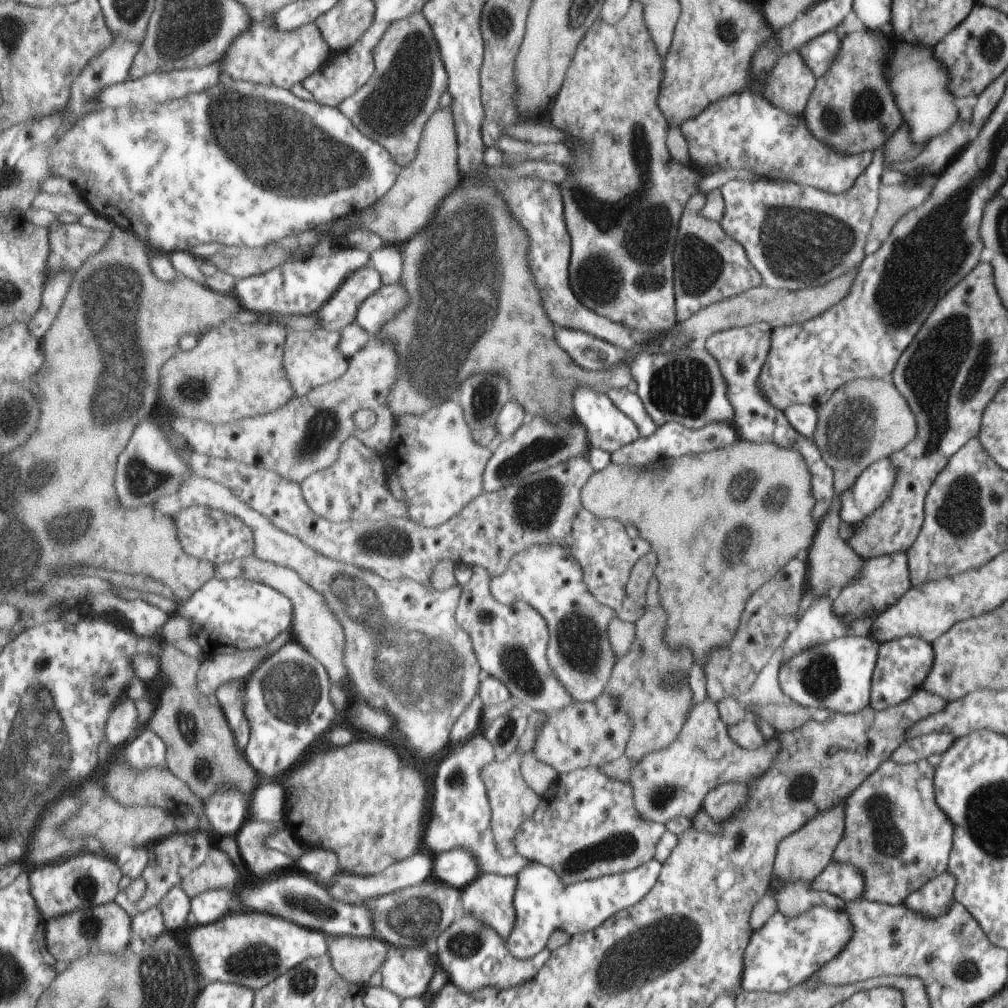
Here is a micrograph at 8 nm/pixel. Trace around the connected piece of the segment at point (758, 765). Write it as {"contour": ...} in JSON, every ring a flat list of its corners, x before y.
{"contour":[[710,699,695,704,681,734,668,748,650,752,637,764,630,775,629,785,633,788,633,799,643,819,666,824,680,817,693,819,702,809,704,798,710,790,727,782,750,784,768,772,772,760,778,756,780,744,776,735,766,740,756,750,740,748,730,736,727,726,718,714,718,708]]}

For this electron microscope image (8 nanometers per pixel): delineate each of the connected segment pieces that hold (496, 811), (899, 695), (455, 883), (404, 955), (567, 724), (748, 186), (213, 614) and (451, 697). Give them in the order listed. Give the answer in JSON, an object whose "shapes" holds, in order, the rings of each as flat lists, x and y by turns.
{"shapes":[[[513,753,504,762,496,760,484,770,485,787,488,789,489,804,492,806,492,829,496,846,503,857,510,858,516,854,514,836,524,820,528,820,538,808,540,795,530,788,520,772,522,755]],[[904,636,900,640,881,644,876,670,873,671,873,690,870,707,884,709,904,703,924,687,925,679,936,661,936,650,922,637]],[[464,848,438,854,432,880,449,884,452,888,465,888,480,875,478,860]],[[390,946,380,968,381,986,400,998,424,996,436,975,436,955,426,948]],[[607,688,605,694,593,703,573,700,568,708,549,713,546,722,540,726,532,754,544,764,552,766,558,775,589,766,602,767,623,755,630,732,632,720,628,720,626,710,616,708]],[[873,161,858,176,854,186,842,194,824,192,813,186,788,184,786,181,733,179,715,192,721,195,725,204,724,218,719,223,734,240,745,247,749,260,764,278,764,284,776,290,787,291,814,288,853,271,854,266,863,261,866,234,871,228,870,220,878,210,880,176,884,170,884,164]],[[214,577,202,586,192,598,180,603,176,615,189,620,192,638,202,649,211,653,234,652,259,648,278,640,282,632,294,624,294,602,266,583,248,579,221,579]],[[194,473,178,492,158,501,155,514,180,514,190,506,216,508,240,516,246,520,246,524,250,524,250,528,254,528,258,558,297,570,308,584,320,591,344,624,347,634,346,664,357,686,358,697,370,703,374,696,382,696,386,702,385,711,398,718,398,732,406,738,418,756,446,756,446,748,450,748,450,744,466,742,472,736,483,714,484,706,480,695,485,673,474,648,472,635,456,617,462,596,461,586,454,585,448,590,440,591,434,587,424,587,424,583,417,579,388,582,388,579,380,580,377,572,362,570,353,564,342,564,342,561,316,552,301,538,276,526,265,514,236,496,229,486]]]}

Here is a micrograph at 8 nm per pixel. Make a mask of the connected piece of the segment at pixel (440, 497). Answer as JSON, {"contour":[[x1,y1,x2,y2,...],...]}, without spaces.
{"contour":[[455,397,436,404,425,415,394,421,392,446,401,462,395,472,410,500,410,518,425,526,440,526,482,494,490,452,476,444,471,431,465,409]]}

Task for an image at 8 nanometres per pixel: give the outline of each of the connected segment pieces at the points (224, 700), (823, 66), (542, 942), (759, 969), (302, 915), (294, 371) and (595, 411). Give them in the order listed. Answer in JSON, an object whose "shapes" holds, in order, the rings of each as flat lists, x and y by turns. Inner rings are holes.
{"shapes":[[[242,679,228,682,216,692,219,705,222,706,226,716,229,717,230,724,233,725,238,744,241,746,242,754,244,755,248,750,252,732,249,715,246,712,246,704,249,703,246,700,248,681,248,679]],[[825,32,824,35,810,40,805,47,801,48,800,53,805,63,812,69,814,76,820,78,828,74,830,68,837,62,840,40,836,32]],[[666,830,657,844,656,858,649,863,628,872,604,875,572,886,562,884,561,876,554,872,554,868,530,861,515,876,518,880,513,898,516,924,507,940,509,951,518,960,533,959,547,948,546,942,552,932,560,930,570,936,590,933,618,912,634,907,653,890,654,884,660,878,662,863,669,858,680,840,679,835]],[[825,905,813,907,796,919,777,911,765,927,753,932,744,956,744,978,741,990,785,992,803,984,827,962,837,957,850,942,854,928,845,911,834,911]],[[288,872,274,880,262,880,258,886,246,884,237,890,240,904,247,910,268,912,274,916,290,919,306,928,317,929,334,936,376,937,377,928,374,925,374,910,364,908,364,904,346,904,336,900,330,889,322,885,316,878,302,872],[376,928,376,932,374,932]],[[317,330,306,332,290,332,289,342,286,345,285,363,289,370,290,380,294,382,298,397,309,395,315,387,330,384,342,378,350,370,351,359,346,358,340,350,342,344,341,332]],[[584,386,578,388,573,398,573,408,589,433,592,448,612,454,638,440,638,426,626,414,622,414,602,392]]]}

